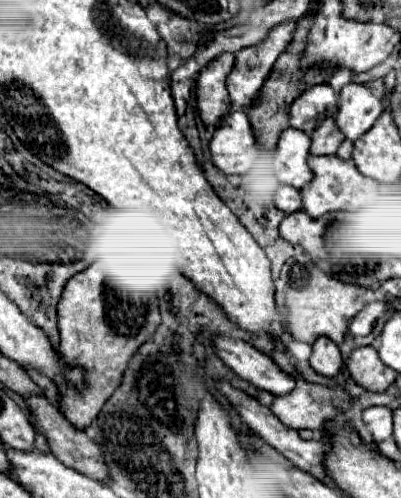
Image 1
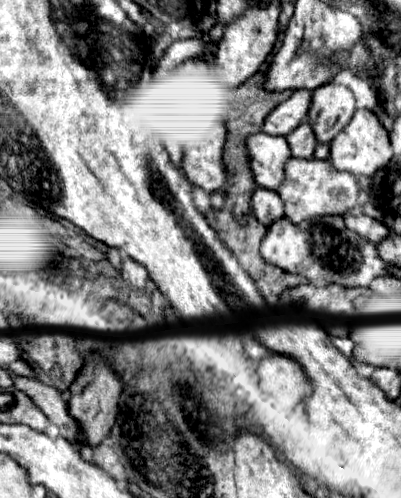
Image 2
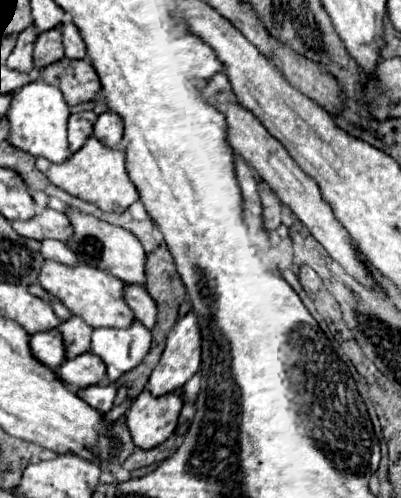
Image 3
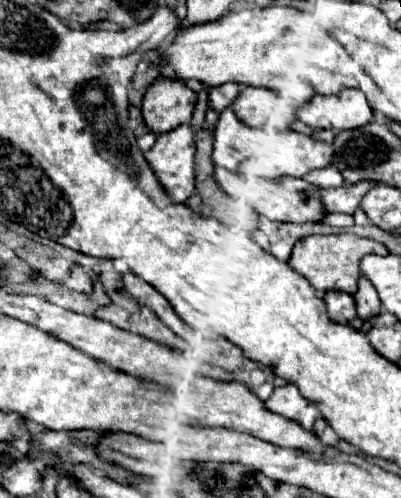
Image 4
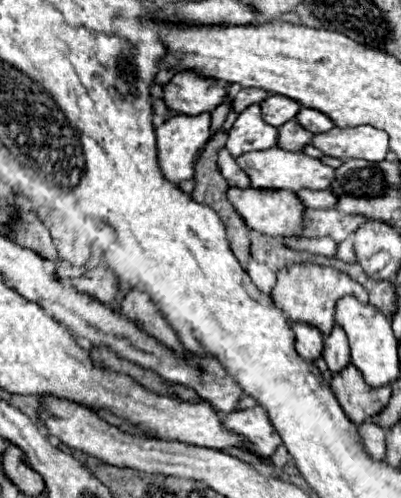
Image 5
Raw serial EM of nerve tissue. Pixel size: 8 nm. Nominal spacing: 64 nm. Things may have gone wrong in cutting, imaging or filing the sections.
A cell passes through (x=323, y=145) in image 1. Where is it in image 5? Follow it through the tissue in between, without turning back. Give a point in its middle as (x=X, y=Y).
(x=293, y=138)

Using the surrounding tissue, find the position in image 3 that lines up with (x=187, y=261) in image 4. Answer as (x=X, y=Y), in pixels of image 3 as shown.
(x=222, y=253)

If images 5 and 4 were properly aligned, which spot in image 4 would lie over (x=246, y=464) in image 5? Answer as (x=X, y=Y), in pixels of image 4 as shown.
(x=287, y=449)

